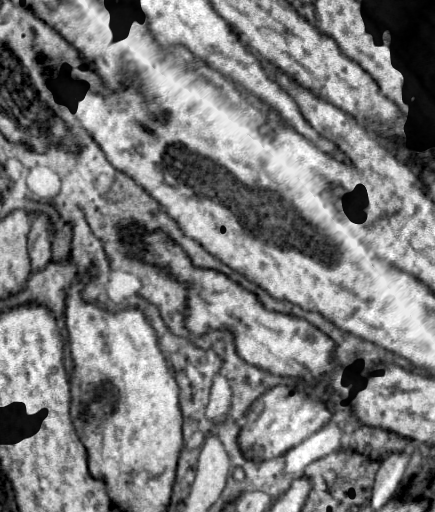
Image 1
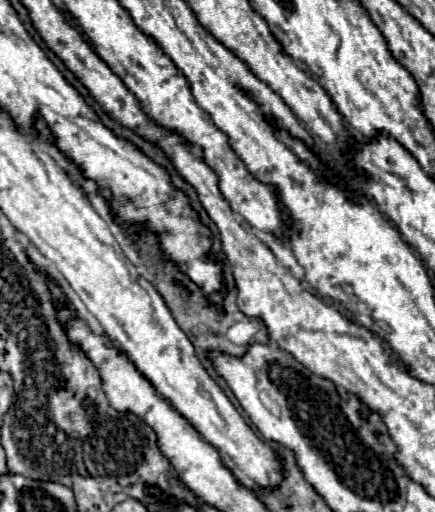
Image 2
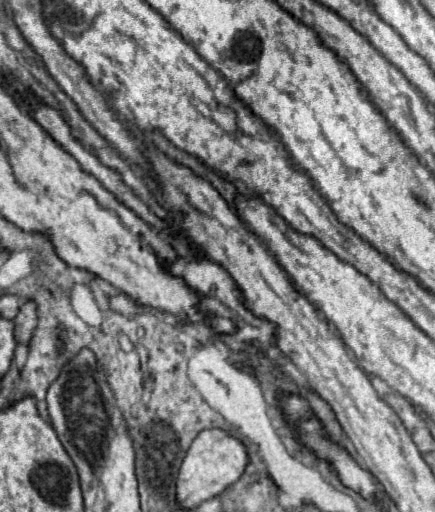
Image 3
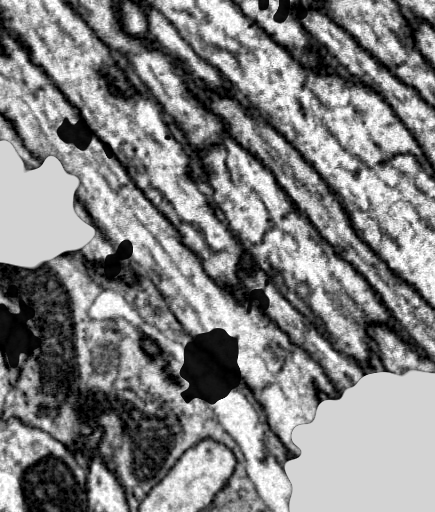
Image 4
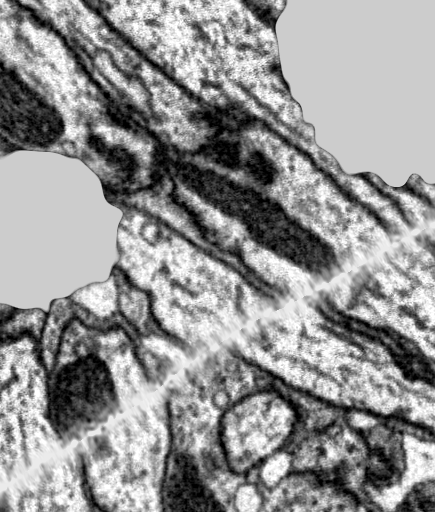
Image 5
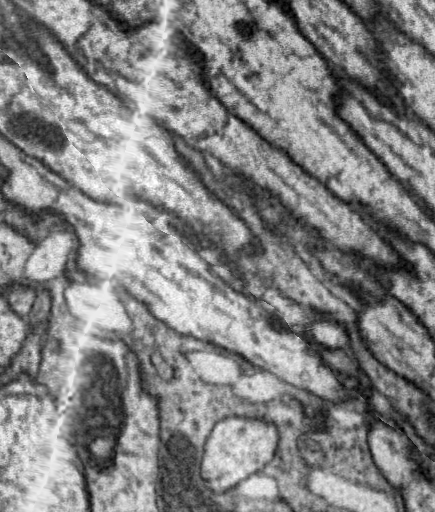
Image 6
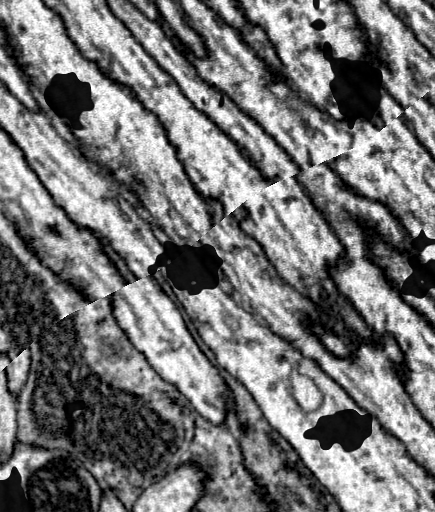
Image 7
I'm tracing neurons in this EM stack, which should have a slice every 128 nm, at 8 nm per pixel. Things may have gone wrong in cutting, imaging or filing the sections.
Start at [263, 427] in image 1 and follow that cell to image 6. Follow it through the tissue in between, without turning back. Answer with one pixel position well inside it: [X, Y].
[238, 447]

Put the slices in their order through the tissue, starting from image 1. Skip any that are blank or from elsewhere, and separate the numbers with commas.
1, 5, 6, 3, 4, 7, 2

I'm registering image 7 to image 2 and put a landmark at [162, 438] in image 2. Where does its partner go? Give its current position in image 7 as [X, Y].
[171, 432]

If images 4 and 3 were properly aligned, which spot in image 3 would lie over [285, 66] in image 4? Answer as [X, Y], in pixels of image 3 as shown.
[285, 66]

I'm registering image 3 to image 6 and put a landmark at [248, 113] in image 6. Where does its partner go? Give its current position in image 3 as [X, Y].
[253, 127]

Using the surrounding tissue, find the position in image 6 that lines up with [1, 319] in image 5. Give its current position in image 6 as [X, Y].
[11, 330]

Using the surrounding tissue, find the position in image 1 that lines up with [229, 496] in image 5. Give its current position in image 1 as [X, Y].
[229, 505]

